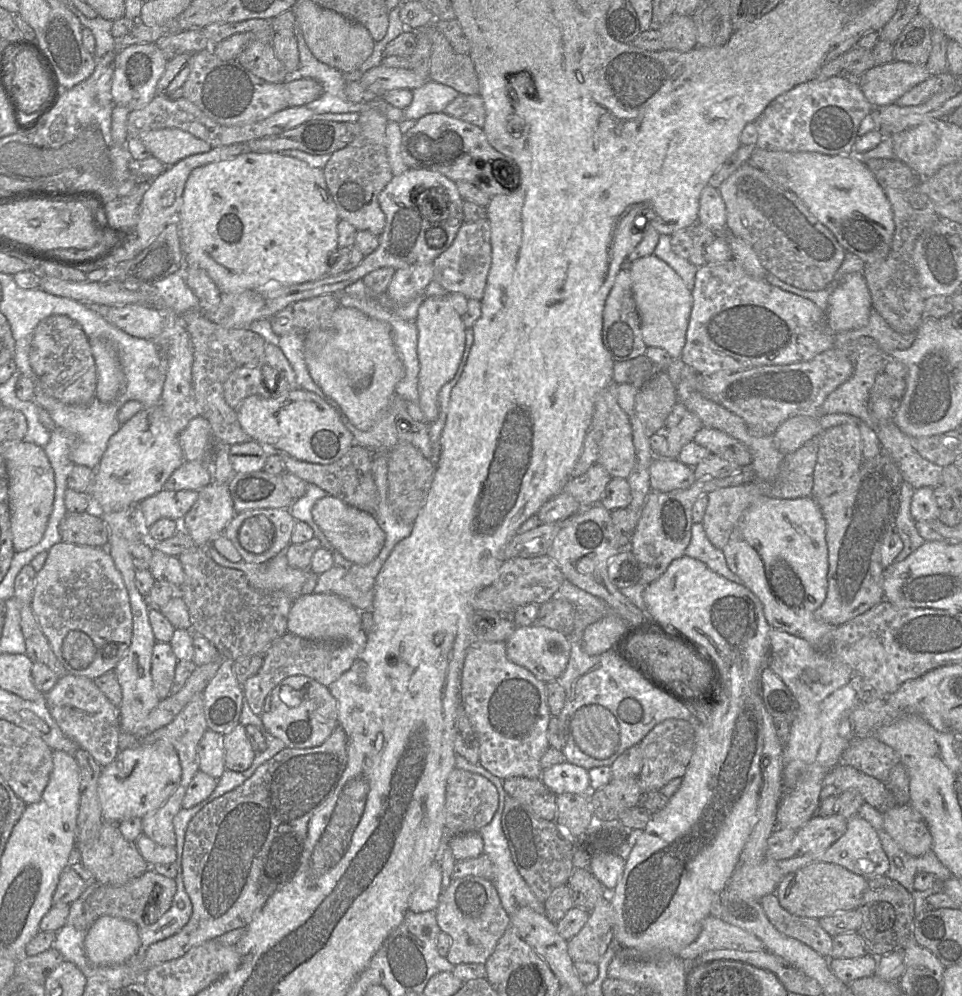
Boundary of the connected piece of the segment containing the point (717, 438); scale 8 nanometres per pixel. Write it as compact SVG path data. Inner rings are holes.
M702 426L695 434L693 441L725 460L739 466L749 466L751 453L749 449L737 439L723 431Z

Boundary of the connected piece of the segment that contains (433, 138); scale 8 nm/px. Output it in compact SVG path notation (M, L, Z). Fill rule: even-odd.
M444 112L422 116L416 120L413 127L402 134L401 157L408 168L429 169L441 173L454 182L469 182L489 198L507 193L507 185L499 184L494 174L494 166L491 165L508 170L518 168L511 158L491 146L481 127Z

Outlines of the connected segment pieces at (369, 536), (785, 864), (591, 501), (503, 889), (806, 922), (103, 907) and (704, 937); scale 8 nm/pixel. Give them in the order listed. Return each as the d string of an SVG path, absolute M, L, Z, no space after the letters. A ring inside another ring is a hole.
M327 495L315 502L311 509L314 522L331 545L353 564L370 563L384 545L386 534L375 517L365 511L346 504L340 499Z
M857 814L848 819L845 833L825 852L820 854L798 854L797 856L777 861L783 875L788 875L815 862L827 862L843 866L868 880L878 876L886 876L890 866L889 859L883 850L876 831L864 818Z
M595 463L583 475L571 477L562 492L573 496L581 504L582 510L599 503L611 478L601 464Z
M456 754L455 756L455 766L459 769L467 770L482 775L483 777L487 778L490 782L492 782L497 789L499 796L497 810L495 811L491 821L485 826L481 827L478 830L478 832L483 839L483 853L487 855L492 864L492 883L496 888L502 907L507 913L512 913L519 907L527 906L539 914L546 914L544 903L542 903L534 895L534 893L529 888L523 877L518 872L515 864L513 863L507 839L503 833L503 829L501 826L501 816L506 797L506 792L503 789L503 780L490 773L480 763L472 764L459 754Z
M776 893L764 896L760 902L779 932L805 943L826 958L832 958L833 937L822 928L818 919L791 914L781 906Z
M152 868L140 877L121 886L100 885L85 901L84 914L97 919L112 916L137 925L156 923L170 908L176 892L175 880L156 873Z
M709 915L703 920L697 939L678 956L685 961L694 961L703 953L716 949L756 952L765 950L765 947L756 935Z

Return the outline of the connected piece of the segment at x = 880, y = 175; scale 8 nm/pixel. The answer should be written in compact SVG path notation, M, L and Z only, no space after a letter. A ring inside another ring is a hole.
M872 158L865 161L887 196L893 211L895 231L889 254L880 260L866 263L862 275L866 281L872 309L899 333L915 331L924 318L924 297L913 260L915 243L921 233L939 216L926 193L923 180L897 158Z

